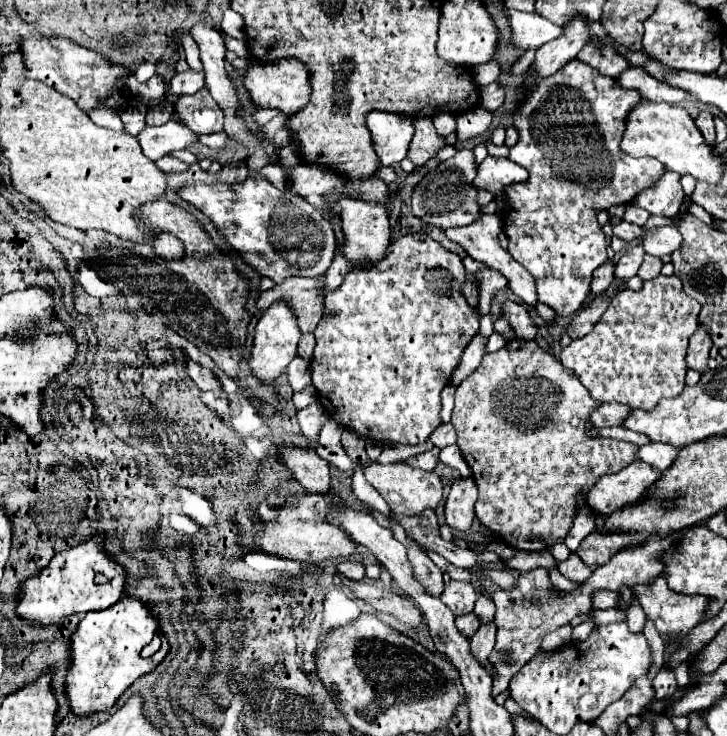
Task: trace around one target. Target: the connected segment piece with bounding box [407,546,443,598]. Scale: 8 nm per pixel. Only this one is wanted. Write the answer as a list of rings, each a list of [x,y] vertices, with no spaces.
[[[411,546],[407,550],[407,558],[413,568],[415,580],[423,586],[423,590],[435,598],[443,592],[443,574],[441,570],[427,558],[427,554],[419,546]]]

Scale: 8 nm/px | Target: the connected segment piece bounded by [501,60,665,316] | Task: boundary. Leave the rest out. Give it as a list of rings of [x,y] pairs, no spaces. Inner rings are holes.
[[[579,60],[567,62],[567,66],[551,78],[539,78],[529,70],[529,78],[533,80],[529,86],[531,94],[515,112],[519,140],[507,156],[523,166],[529,172],[529,178],[503,188],[507,200],[507,212],[501,218],[503,232],[509,238],[507,252],[521,266],[527,266],[529,274],[537,280],[539,302],[553,308],[557,316],[573,316],[589,296],[593,272],[607,262],[607,242],[597,224],[597,212],[633,202],[639,192],[655,186],[665,174],[665,166],[655,158],[635,160],[619,148],[627,114],[639,104],[639,100],[643,100],[637,90],[621,88],[613,78],[601,76]]]

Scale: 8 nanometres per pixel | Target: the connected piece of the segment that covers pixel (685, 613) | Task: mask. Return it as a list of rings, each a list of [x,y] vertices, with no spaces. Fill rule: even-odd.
[[[659,576],[653,584],[637,584],[637,586],[625,586],[619,590],[619,604],[617,608],[627,612],[627,608],[633,604],[633,600],[639,602],[647,618],[651,618],[659,630],[659,634],[665,638],[669,632],[679,632],[681,636],[687,634],[691,628],[695,628],[701,622],[703,610],[707,608],[707,598],[703,596],[683,596],[675,594],[667,588],[667,582],[663,582],[663,576]]]

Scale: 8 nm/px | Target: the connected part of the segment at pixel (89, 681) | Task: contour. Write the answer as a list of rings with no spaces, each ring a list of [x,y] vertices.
[[[121,598],[115,606],[99,612],[85,614],[85,618],[79,622],[77,632],[71,636],[71,654],[69,654],[69,670],[65,676],[65,694],[71,706],[71,714],[75,716],[93,716],[105,710],[111,710],[115,702],[121,698],[121,694],[143,674],[151,672],[167,654],[169,654],[169,642],[165,636],[161,638],[159,654],[151,658],[141,658],[141,650],[153,640],[153,634],[159,630],[157,620],[135,602],[135,598]]]

